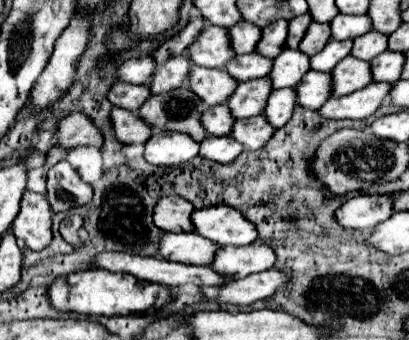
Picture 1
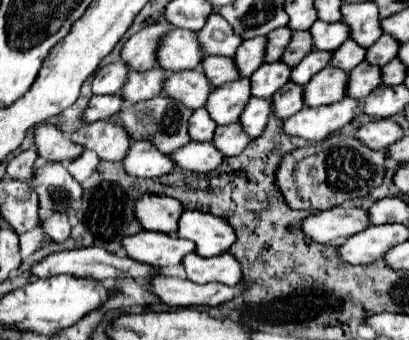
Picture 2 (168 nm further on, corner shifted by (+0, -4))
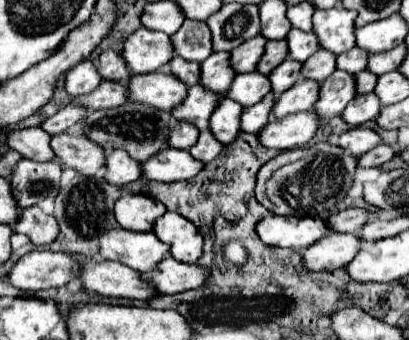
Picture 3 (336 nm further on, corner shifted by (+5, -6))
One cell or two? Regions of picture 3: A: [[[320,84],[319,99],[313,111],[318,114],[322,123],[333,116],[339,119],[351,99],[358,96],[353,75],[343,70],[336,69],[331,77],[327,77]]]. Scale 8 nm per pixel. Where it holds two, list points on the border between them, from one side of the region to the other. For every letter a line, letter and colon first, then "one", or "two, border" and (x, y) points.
A: one

